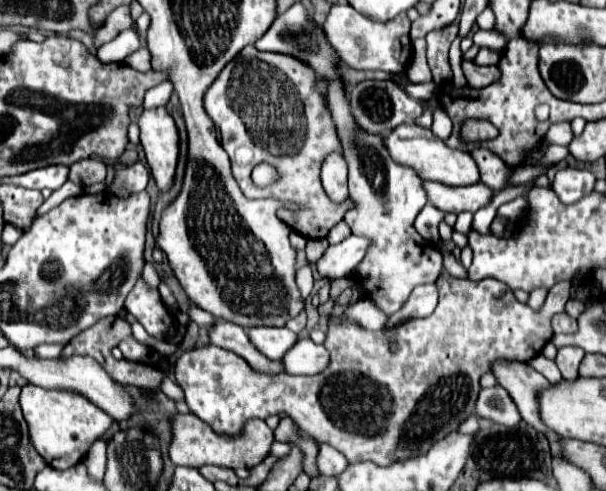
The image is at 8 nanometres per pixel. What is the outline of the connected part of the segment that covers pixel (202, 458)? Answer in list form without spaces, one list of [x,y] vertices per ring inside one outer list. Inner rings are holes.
[[[194,413],[190,415],[178,415],[174,419],[174,441],[170,445],[170,459],[176,465],[186,465],[200,469],[202,465],[220,465],[228,469],[238,469],[238,467],[254,467],[258,465],[268,453],[270,445],[274,441],[274,435],[270,427],[264,421],[250,421],[244,425],[244,435],[236,435],[236,439],[226,437],[226,435],[216,435],[204,421],[200,421]]]

